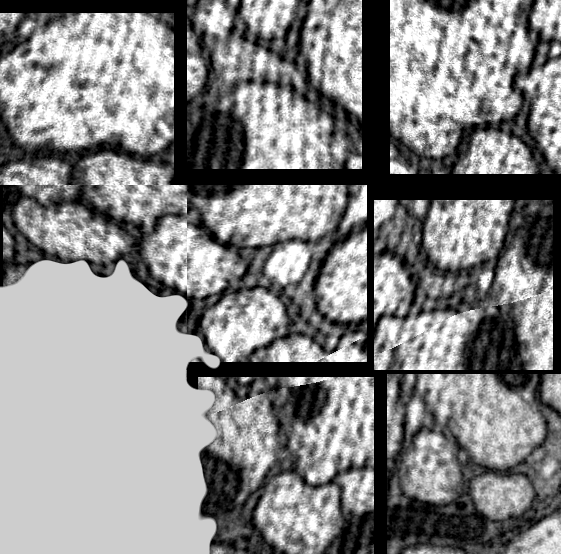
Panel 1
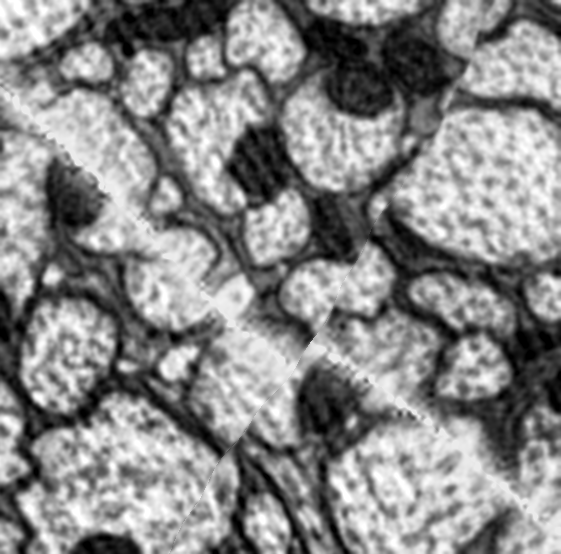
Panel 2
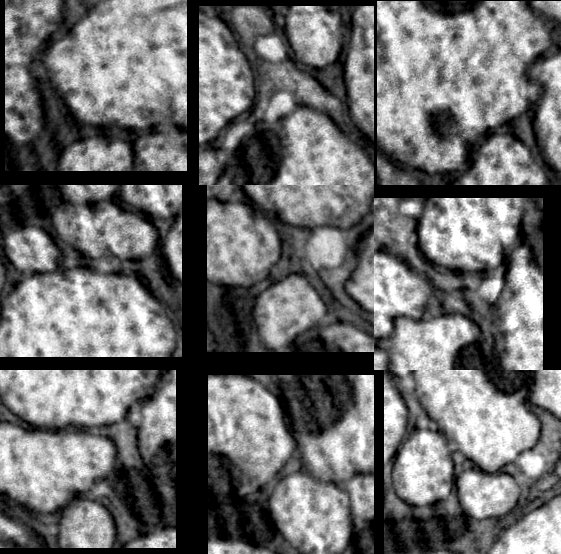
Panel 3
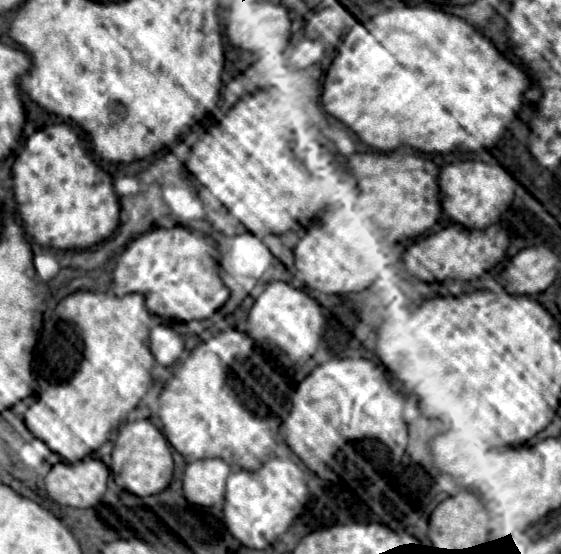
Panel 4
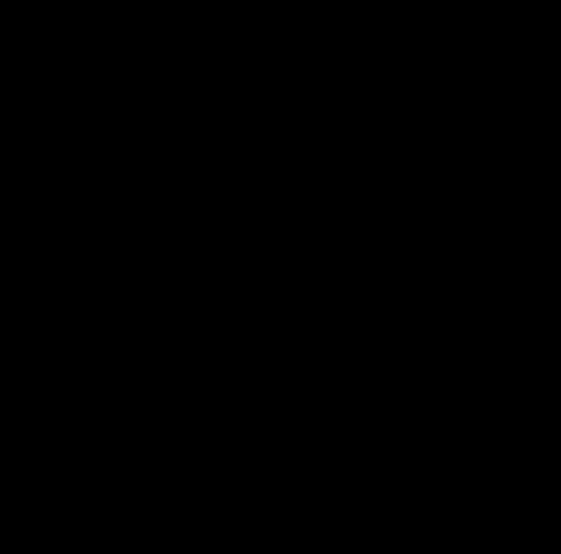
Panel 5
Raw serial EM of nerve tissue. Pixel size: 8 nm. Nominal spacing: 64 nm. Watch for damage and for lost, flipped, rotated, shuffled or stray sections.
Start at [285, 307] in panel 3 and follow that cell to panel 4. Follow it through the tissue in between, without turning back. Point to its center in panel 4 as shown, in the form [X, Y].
[288, 317]

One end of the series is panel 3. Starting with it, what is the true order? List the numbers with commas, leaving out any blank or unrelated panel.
3, 4, 2, 1

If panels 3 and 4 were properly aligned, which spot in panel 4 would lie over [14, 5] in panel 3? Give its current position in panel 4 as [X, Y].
[556, 29]

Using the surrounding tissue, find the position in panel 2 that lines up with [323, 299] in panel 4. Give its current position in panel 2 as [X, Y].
[308, 251]

